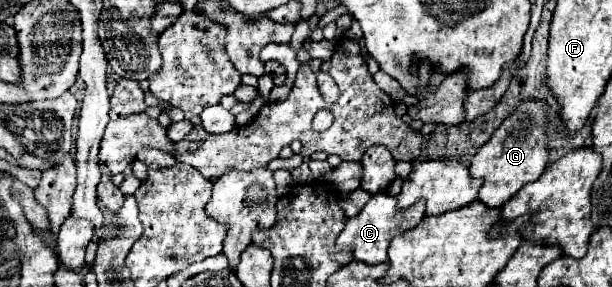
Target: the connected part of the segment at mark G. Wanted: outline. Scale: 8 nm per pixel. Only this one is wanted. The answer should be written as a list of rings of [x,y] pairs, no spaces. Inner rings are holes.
[[[524,101],[518,105],[518,111],[510,115],[492,139],[478,149],[478,153],[470,161],[470,175],[484,179],[480,187],[478,201],[486,203],[486,207],[502,207],[510,197],[514,197],[526,183],[536,181],[548,163],[548,139],[546,139],[546,111],[540,101]]]

